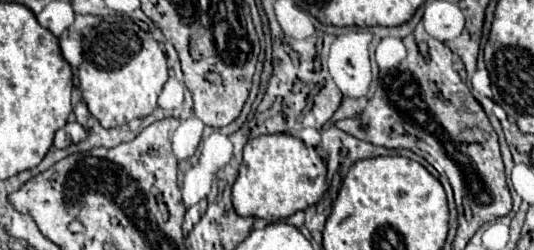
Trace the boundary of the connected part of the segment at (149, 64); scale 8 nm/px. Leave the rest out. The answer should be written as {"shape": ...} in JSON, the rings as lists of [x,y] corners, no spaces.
{"shape":[[[112,16],[122,18],[122,22],[100,22],[98,26],[90,28],[82,36],[82,62],[78,66],[78,88],[82,92],[82,98],[90,110],[90,114],[104,126],[104,128],[116,128],[124,126],[134,118],[144,118],[156,110],[158,94],[162,92],[162,86],[168,80],[168,66],[166,66],[166,54],[162,52],[160,44],[142,30],[138,24],[134,24],[128,16]]]}

